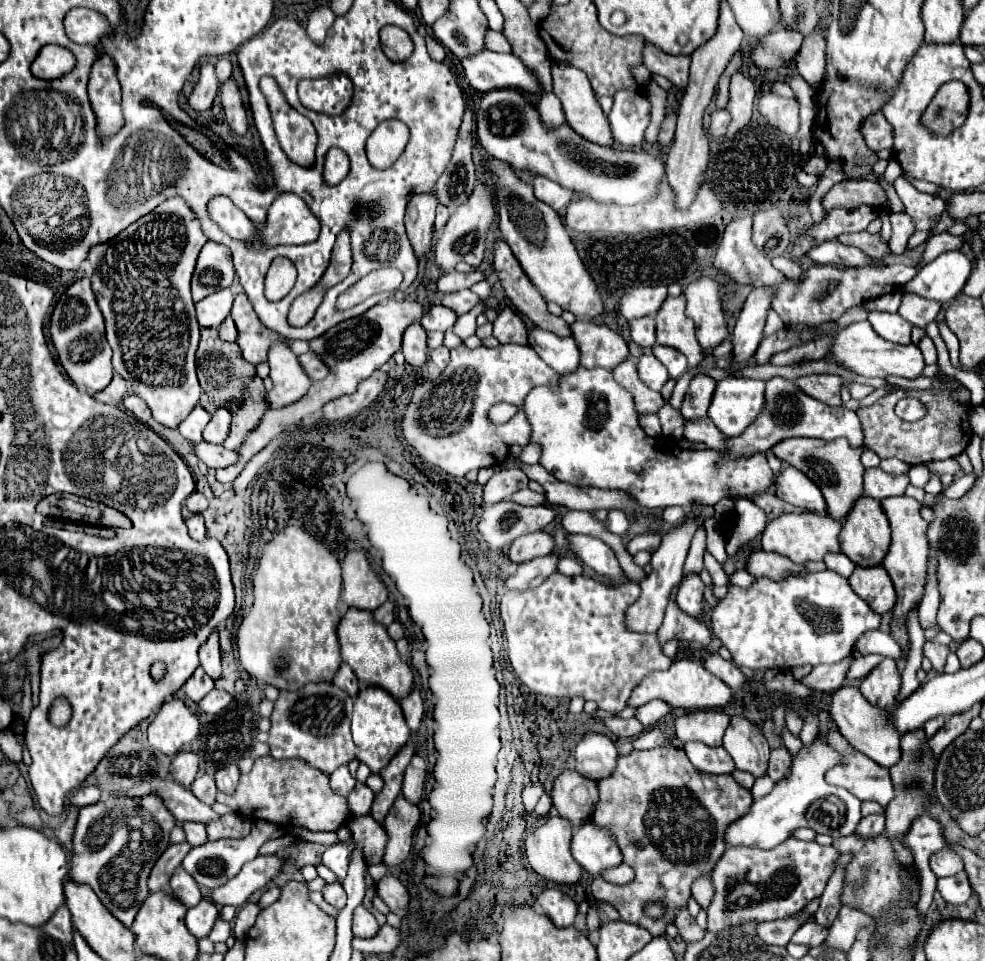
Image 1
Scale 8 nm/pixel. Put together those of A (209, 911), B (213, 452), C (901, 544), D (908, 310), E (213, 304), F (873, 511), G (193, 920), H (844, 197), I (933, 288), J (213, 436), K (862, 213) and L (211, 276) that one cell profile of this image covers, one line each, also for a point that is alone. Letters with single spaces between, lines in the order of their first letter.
A G
B
C
D
E
F
H
I
J
K
L

